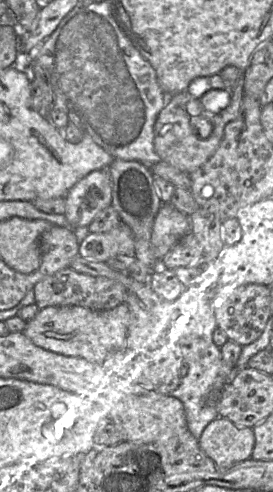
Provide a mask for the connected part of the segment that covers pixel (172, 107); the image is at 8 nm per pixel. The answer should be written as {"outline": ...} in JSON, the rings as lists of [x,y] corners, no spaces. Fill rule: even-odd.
{"outline":[[[244,74],[237,81],[236,87],[233,89],[232,94],[230,94],[231,103],[222,104],[221,98],[221,109],[223,111],[216,112],[216,115],[211,117],[208,121],[207,119],[200,116],[191,116],[187,111],[187,106],[191,101],[195,101],[188,91],[176,94],[168,98],[168,102],[165,108],[160,112],[157,122],[155,124],[155,138],[154,138],[154,150],[160,159],[166,164],[176,168],[180,172],[185,174],[190,174],[191,172],[201,168],[216,152],[221,144],[224,137],[224,130],[228,123],[235,121],[239,116],[243,116],[243,101],[244,101]],[[211,123],[213,128],[210,135],[206,138],[201,138],[198,135],[198,129],[201,124]]]}

